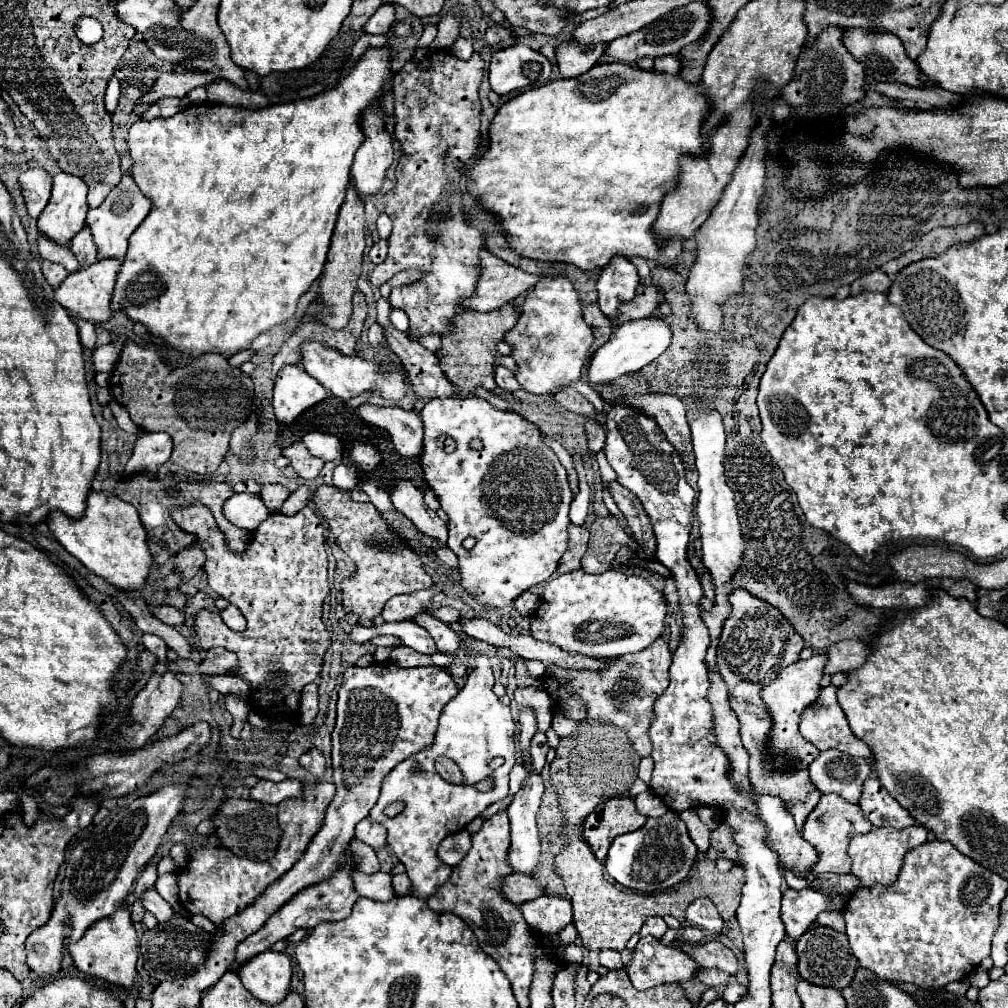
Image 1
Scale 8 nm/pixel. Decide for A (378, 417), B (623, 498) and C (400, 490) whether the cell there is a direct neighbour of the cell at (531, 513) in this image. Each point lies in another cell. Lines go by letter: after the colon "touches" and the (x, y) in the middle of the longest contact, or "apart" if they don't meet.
A: touches (423, 432)
B: apart
C: touches (448, 535)

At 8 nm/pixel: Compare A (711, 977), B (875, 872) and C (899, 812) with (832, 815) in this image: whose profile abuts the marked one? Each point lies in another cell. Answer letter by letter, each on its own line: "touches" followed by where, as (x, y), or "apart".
A: apart
B: touches (849, 843)
C: touches (865, 815)

